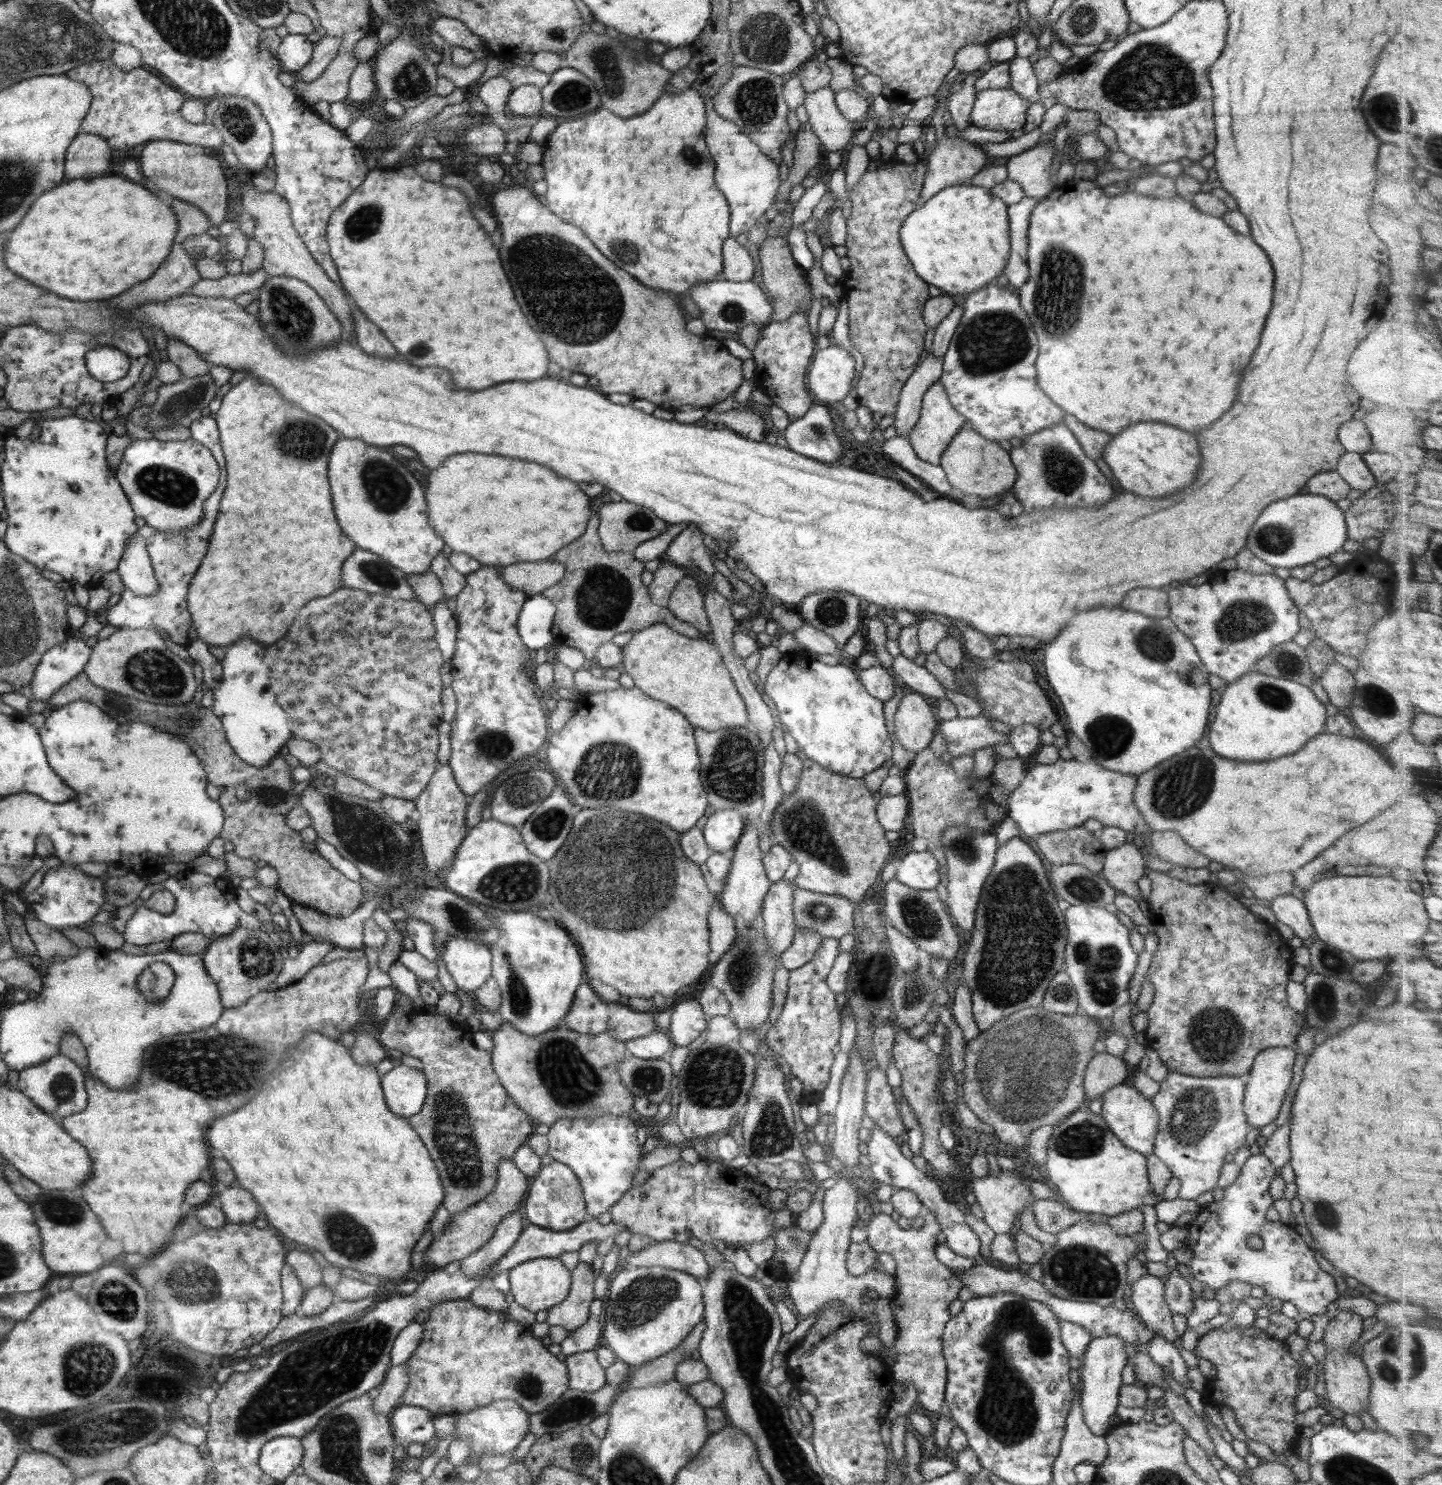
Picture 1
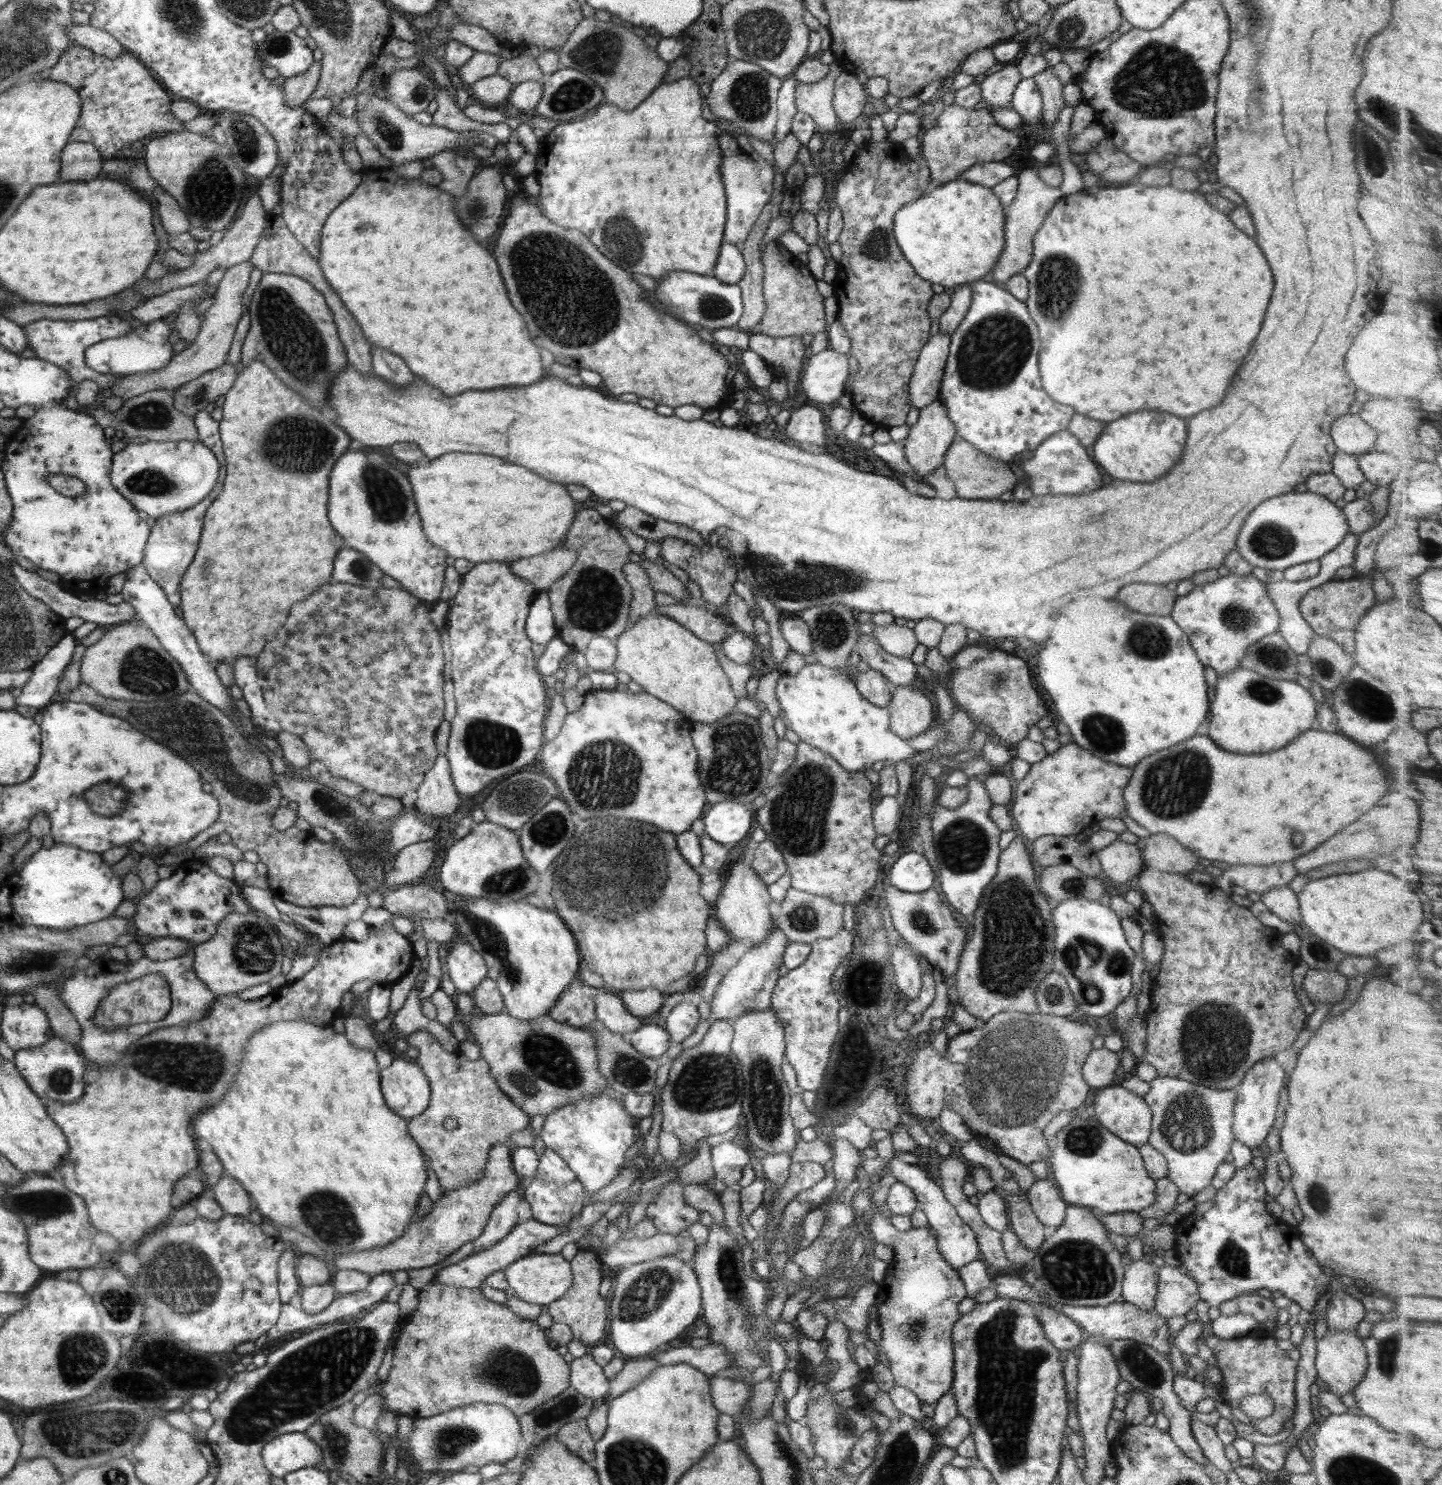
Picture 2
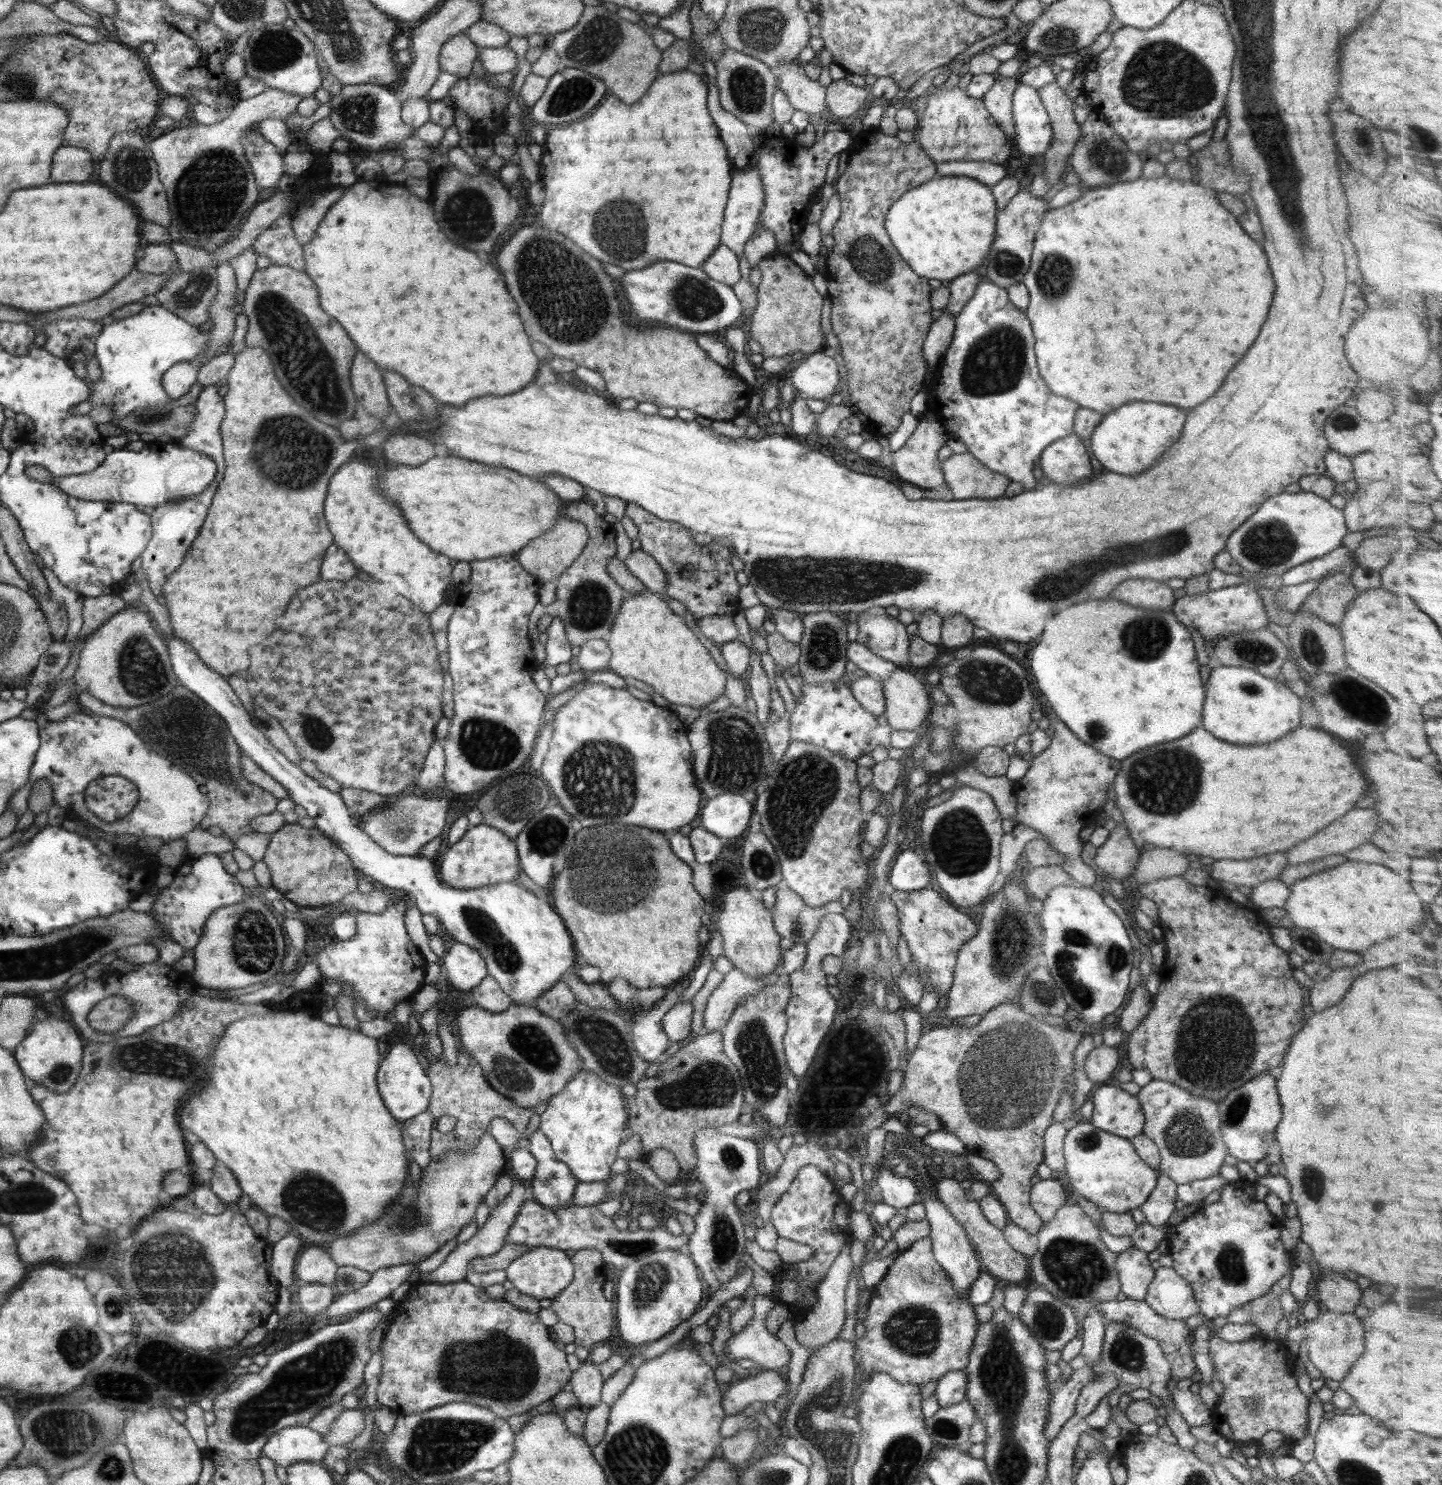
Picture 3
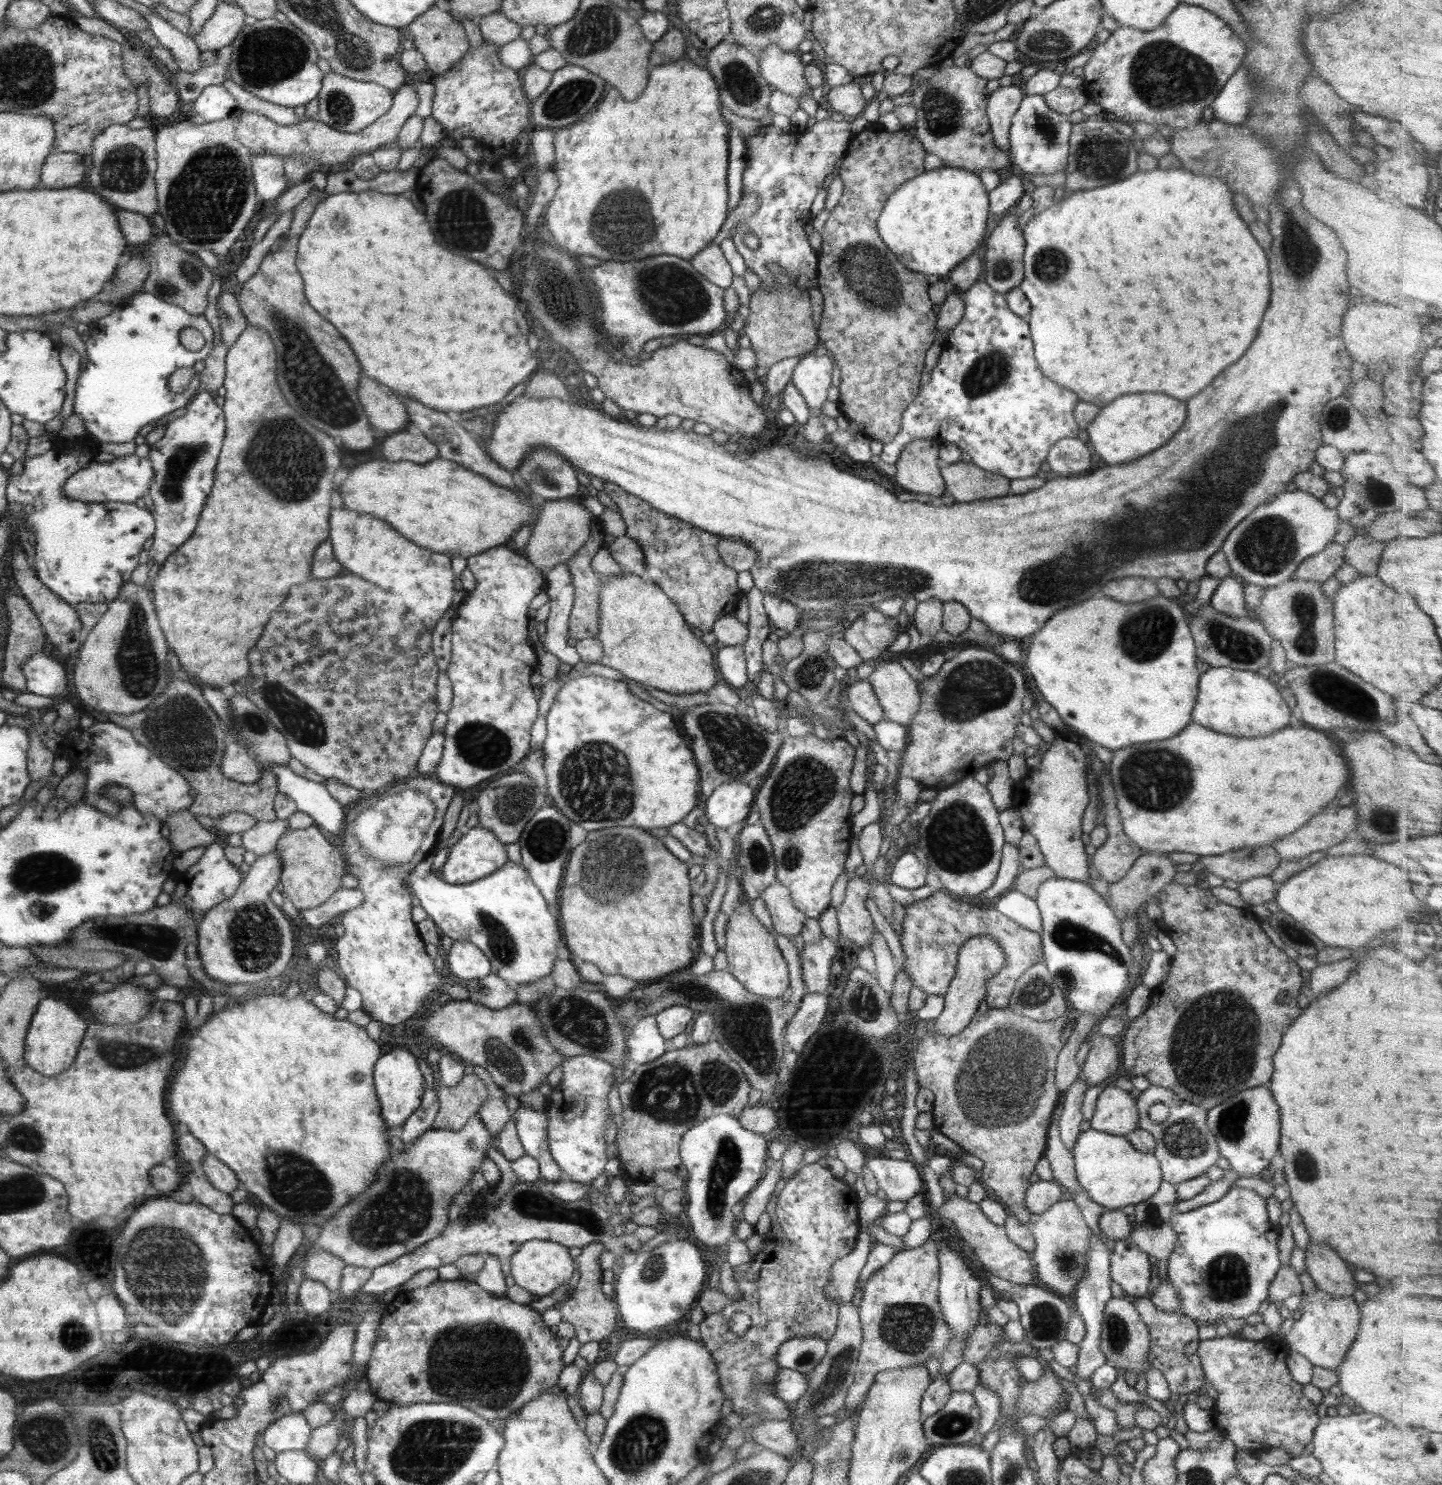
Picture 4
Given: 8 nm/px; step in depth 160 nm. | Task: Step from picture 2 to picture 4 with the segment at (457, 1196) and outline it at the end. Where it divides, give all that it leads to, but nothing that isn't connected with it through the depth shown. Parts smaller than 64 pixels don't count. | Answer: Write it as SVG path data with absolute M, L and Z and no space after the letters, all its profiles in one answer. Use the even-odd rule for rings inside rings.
M479 1114L471 1116L457 1131L428 1129L414 1142L405 1144L404 1151L392 1150L389 1160L377 1170L378 1180L372 1184L372 1188L360 1194L358 1200L344 1206L340 1214L336 1214L332 1220L325 1222L314 1246L318 1245L328 1253L341 1258L346 1265L375 1269L440 1236L450 1223L448 1209L454 1196L468 1186L475 1168L482 1167L489 1146L495 1142L495 1137L488 1132Z

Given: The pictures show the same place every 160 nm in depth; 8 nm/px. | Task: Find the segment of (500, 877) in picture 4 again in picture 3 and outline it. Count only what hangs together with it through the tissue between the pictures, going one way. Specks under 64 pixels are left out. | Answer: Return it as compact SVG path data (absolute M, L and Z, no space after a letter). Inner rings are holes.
M180 638L168 640L174 674L182 686L199 696L226 723L243 754L285 786L289 797L306 809L307 816L316 822L334 844L352 861L359 875L372 880L388 891L412 896L422 915L430 914L440 922L449 941L460 942L478 951L484 958L487 973L499 983L500 989L514 1005L533 1006L536 999L561 981L561 975L572 968L575 949L572 937L549 899L538 898L520 884L518 879L497 882L484 888L458 889L442 881L434 863L428 858L396 856L372 841L356 822L350 809L338 793L324 788L314 777L308 776L299 764L290 762L260 732L238 699L227 678L200 662L196 652Z

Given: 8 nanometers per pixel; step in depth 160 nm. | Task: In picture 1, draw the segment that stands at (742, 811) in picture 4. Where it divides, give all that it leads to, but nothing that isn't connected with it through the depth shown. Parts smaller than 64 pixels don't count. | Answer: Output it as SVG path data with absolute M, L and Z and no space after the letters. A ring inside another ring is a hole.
M731 808L716 810L708 818L703 832L707 845L716 852L731 854L746 823L745 813Z

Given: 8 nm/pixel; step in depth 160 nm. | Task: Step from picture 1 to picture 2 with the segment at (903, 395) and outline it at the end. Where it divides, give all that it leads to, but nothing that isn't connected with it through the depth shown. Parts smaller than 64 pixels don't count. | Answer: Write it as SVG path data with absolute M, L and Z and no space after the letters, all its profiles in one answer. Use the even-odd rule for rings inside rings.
M938 332L929 337L922 347L909 380L911 407L921 409L933 400L938 400L950 343L950 334Z

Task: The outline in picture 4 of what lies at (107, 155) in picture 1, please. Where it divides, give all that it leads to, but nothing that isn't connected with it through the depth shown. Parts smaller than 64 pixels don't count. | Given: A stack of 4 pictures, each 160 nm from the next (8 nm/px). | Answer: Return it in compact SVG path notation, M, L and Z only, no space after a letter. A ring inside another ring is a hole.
M51 152L41 168L40 187L68 188L84 182L84 163L82 156L73 152Z

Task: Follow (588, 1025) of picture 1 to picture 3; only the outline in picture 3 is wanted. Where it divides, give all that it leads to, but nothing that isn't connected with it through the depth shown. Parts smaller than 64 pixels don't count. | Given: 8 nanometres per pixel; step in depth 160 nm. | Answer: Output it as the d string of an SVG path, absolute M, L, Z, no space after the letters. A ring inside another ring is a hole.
M559 981L552 986L552 989L540 995L533 1006L540 1010L542 1014L554 1020L559 1020L559 1018L564 1018L566 1014L575 1009L575 1002L578 1001L570 988L564 982Z

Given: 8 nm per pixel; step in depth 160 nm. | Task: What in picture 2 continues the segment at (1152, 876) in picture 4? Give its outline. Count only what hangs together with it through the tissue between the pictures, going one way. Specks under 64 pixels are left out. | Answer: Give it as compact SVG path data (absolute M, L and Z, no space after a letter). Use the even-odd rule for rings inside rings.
M1164 833L1153 834L1147 838L1141 857L1144 868L1150 867L1167 873L1190 873L1199 864L1198 857L1191 850Z

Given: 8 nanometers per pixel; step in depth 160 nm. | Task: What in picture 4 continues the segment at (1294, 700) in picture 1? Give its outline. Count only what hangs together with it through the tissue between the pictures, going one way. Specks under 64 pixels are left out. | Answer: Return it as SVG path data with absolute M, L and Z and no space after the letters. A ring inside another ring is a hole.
M1225 666L1210 667L1199 676L1196 704L1192 721L1216 730L1220 734L1232 734L1242 738L1258 738L1289 726L1292 719L1290 707L1282 698L1279 685L1250 670L1238 670Z

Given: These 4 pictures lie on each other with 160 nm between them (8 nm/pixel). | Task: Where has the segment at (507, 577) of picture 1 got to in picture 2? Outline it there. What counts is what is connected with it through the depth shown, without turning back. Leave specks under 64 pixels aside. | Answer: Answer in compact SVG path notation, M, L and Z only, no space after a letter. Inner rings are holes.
M563 542L544 554L522 558L510 563L510 569L516 577L532 583L539 592L546 591L556 580L572 569L578 559L578 553L570 550Z

